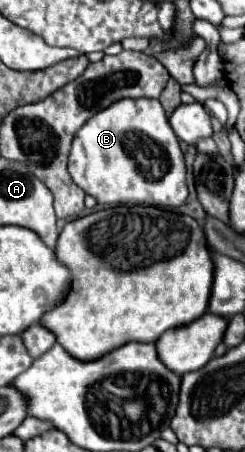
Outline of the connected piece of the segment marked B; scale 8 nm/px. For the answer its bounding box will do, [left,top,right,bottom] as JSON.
[68,98,188,210]

